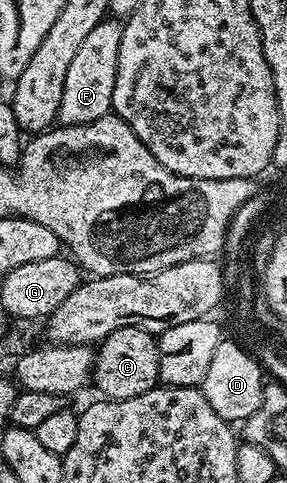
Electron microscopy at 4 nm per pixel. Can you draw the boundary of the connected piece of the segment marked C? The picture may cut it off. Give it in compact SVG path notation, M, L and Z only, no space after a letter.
M118 327L118 331L99 342L92 362L92 381L107 400L134 399L134 395L146 395L146 391L157 388L160 352L156 343L157 338L142 327Z

